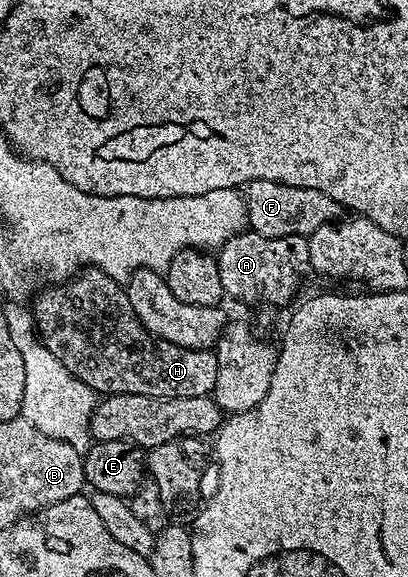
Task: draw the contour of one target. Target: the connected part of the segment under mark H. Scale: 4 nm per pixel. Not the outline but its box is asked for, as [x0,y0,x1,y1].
[33,267,217,399]

